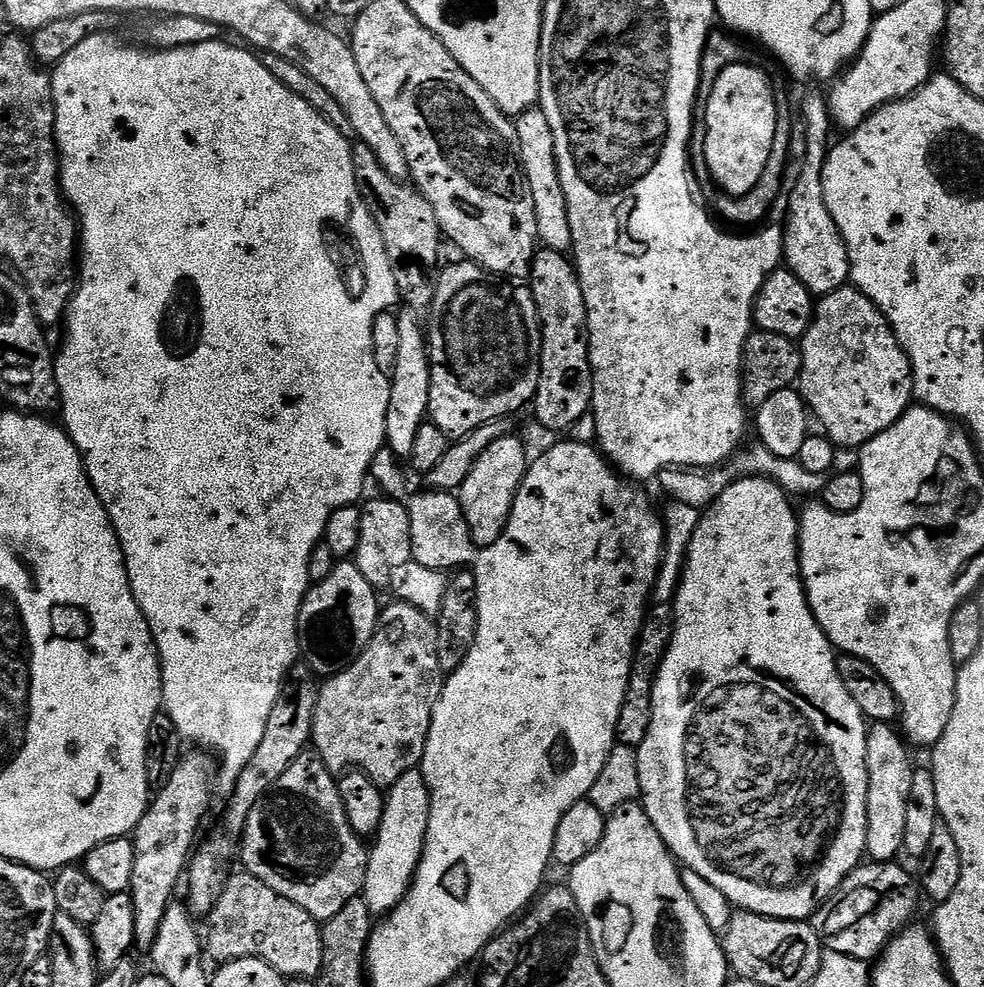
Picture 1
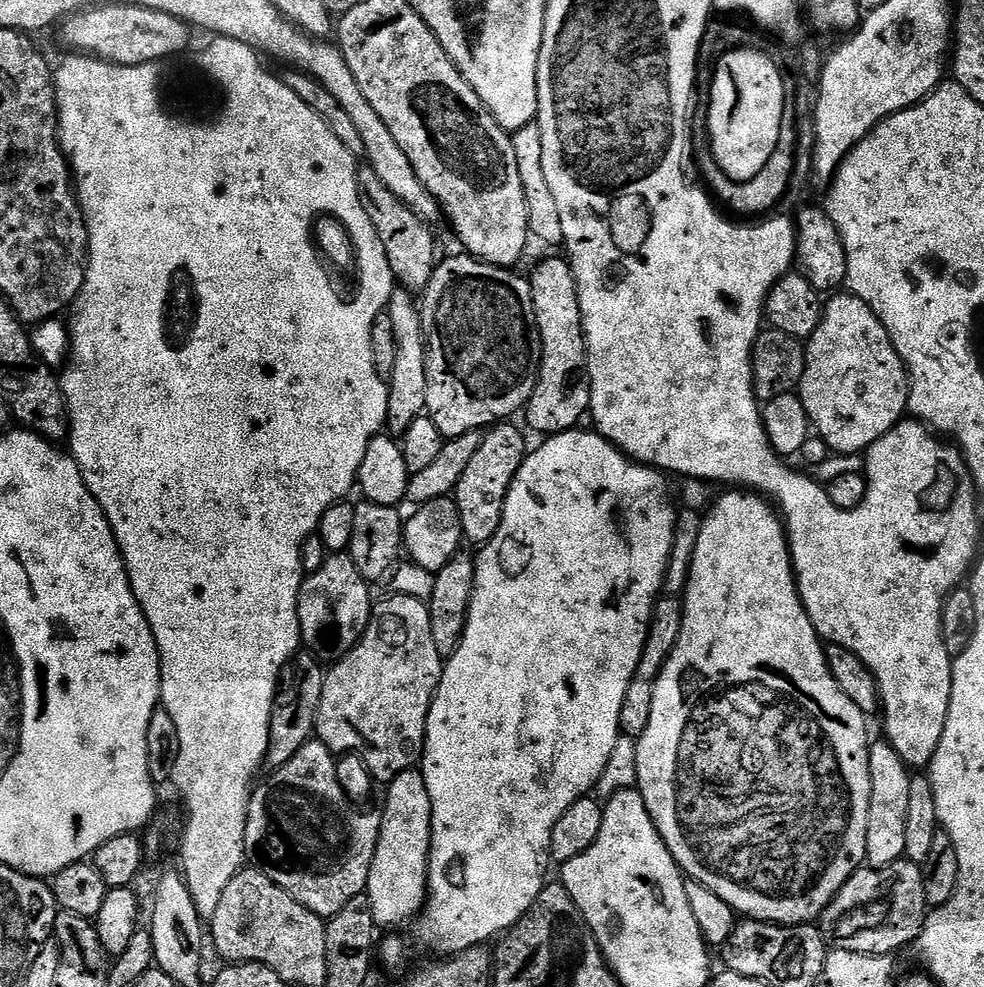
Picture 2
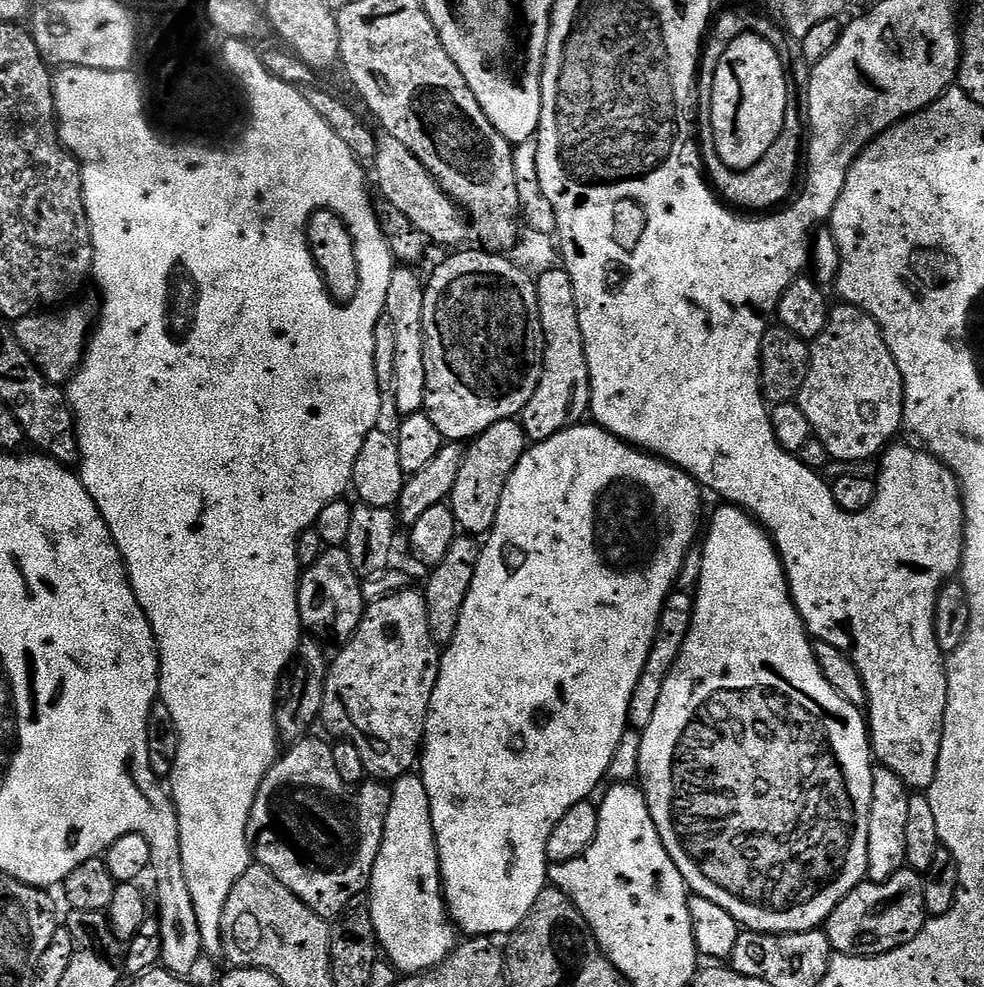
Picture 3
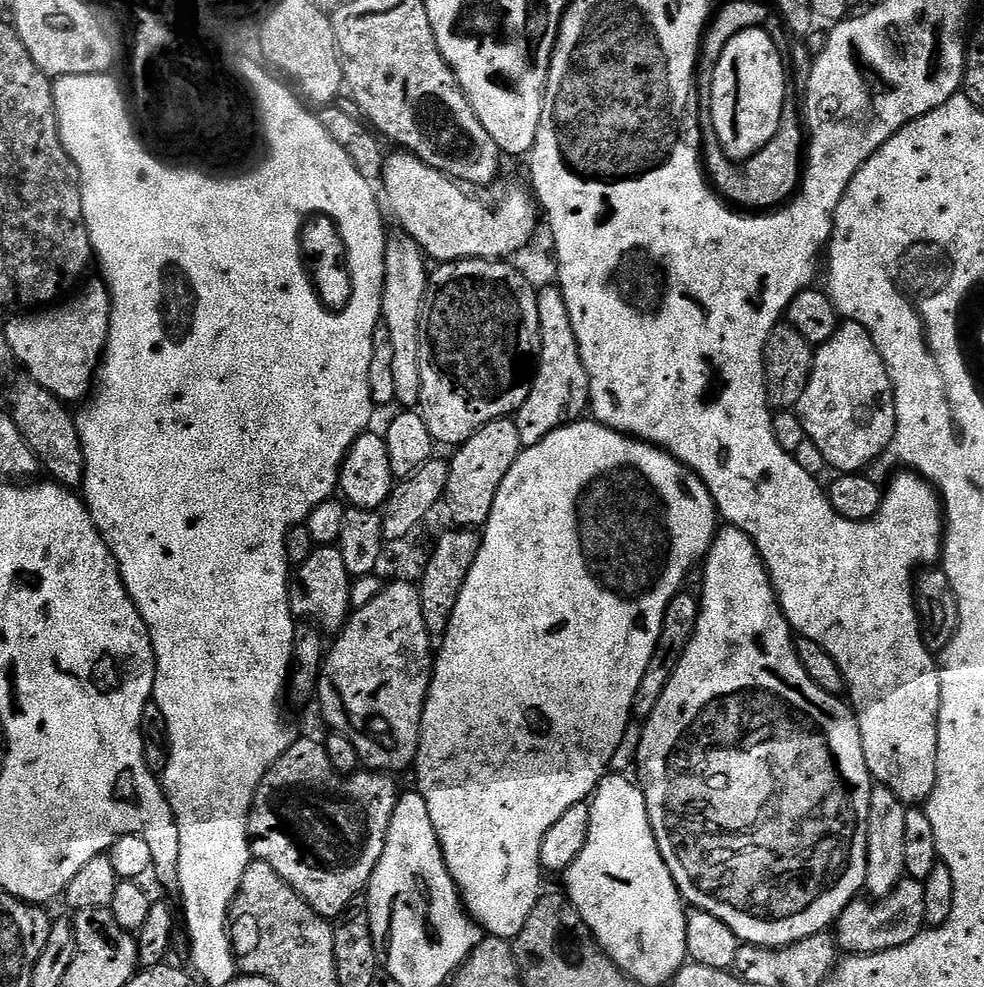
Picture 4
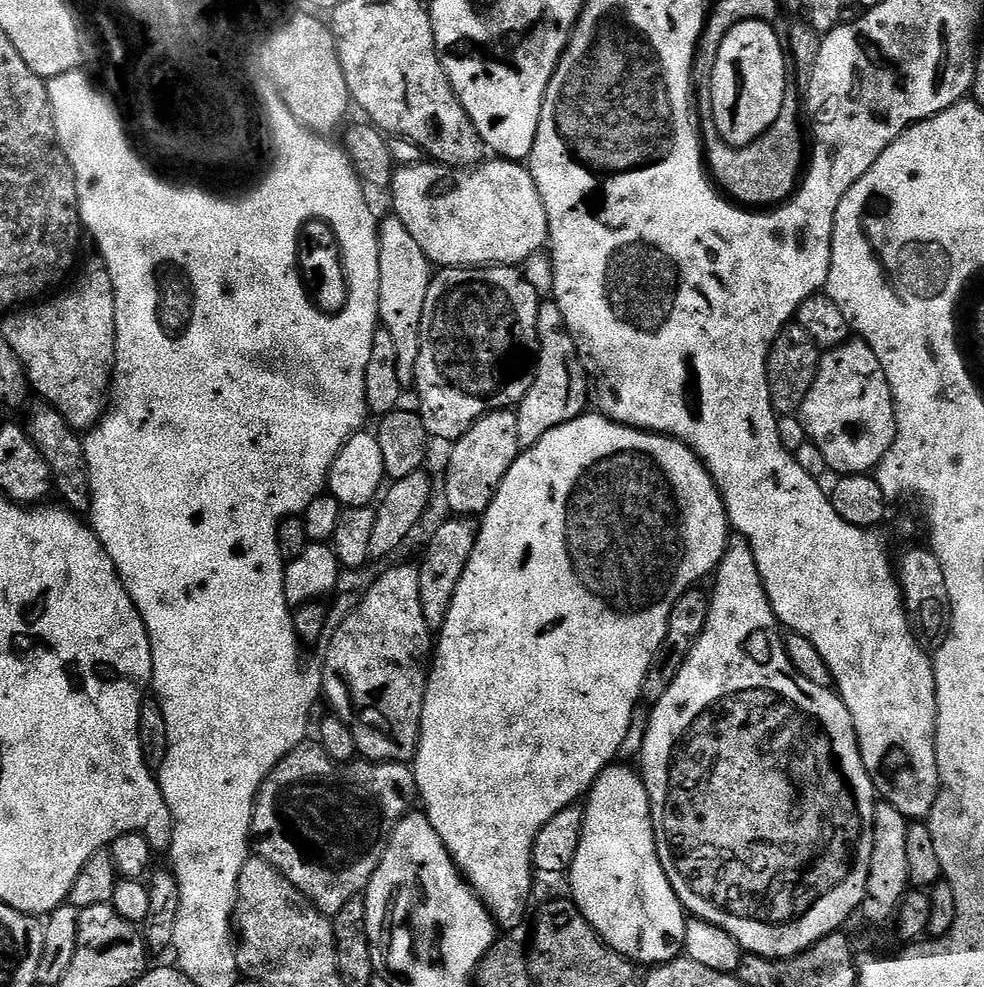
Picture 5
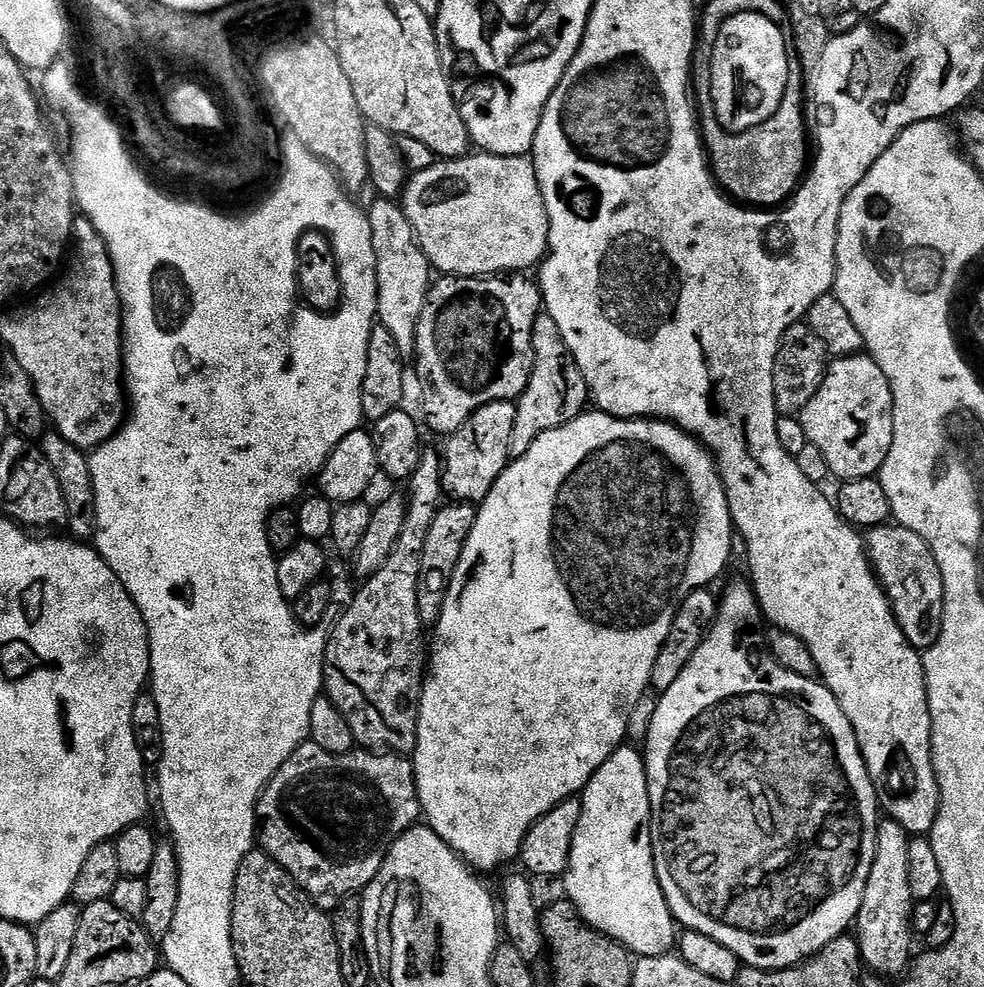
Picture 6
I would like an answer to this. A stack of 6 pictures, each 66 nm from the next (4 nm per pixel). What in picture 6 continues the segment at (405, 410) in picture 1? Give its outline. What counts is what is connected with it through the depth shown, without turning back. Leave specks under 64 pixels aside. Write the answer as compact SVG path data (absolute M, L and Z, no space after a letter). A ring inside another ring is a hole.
M376 198L367 209L370 234L374 238L378 302L376 314L379 323L398 342L398 350L405 358L415 357L418 318L424 309L428 289L434 280L426 254L416 242L416 232L406 218L403 207L392 198Z

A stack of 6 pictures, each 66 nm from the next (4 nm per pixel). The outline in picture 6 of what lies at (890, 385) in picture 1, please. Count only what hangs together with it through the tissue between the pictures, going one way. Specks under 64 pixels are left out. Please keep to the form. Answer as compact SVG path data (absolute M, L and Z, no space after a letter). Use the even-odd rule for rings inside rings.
M867 354L833 359L824 373L822 386L814 398L806 402L798 419L805 430L808 443L818 446L818 450L826 454L828 471L833 477L837 476L837 481L876 476L886 462L886 454L890 454L890 446L894 442L894 398L882 366L878 366L878 362L874 362Z

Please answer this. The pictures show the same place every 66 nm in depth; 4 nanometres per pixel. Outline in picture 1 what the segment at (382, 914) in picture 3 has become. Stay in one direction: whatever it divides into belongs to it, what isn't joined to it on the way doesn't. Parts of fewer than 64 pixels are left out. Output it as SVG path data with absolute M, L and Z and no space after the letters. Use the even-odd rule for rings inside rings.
M412 768L406 774L402 774L402 778L398 778L398 782L394 782L392 787L387 789L382 822L374 837L376 845L371 845L368 853L368 869L366 870L366 882L362 895L373 914L391 912L403 902L404 896L412 889L416 878L416 867L420 865L420 859L424 853L429 822L430 790L426 786L426 778L421 774L420 769Z

